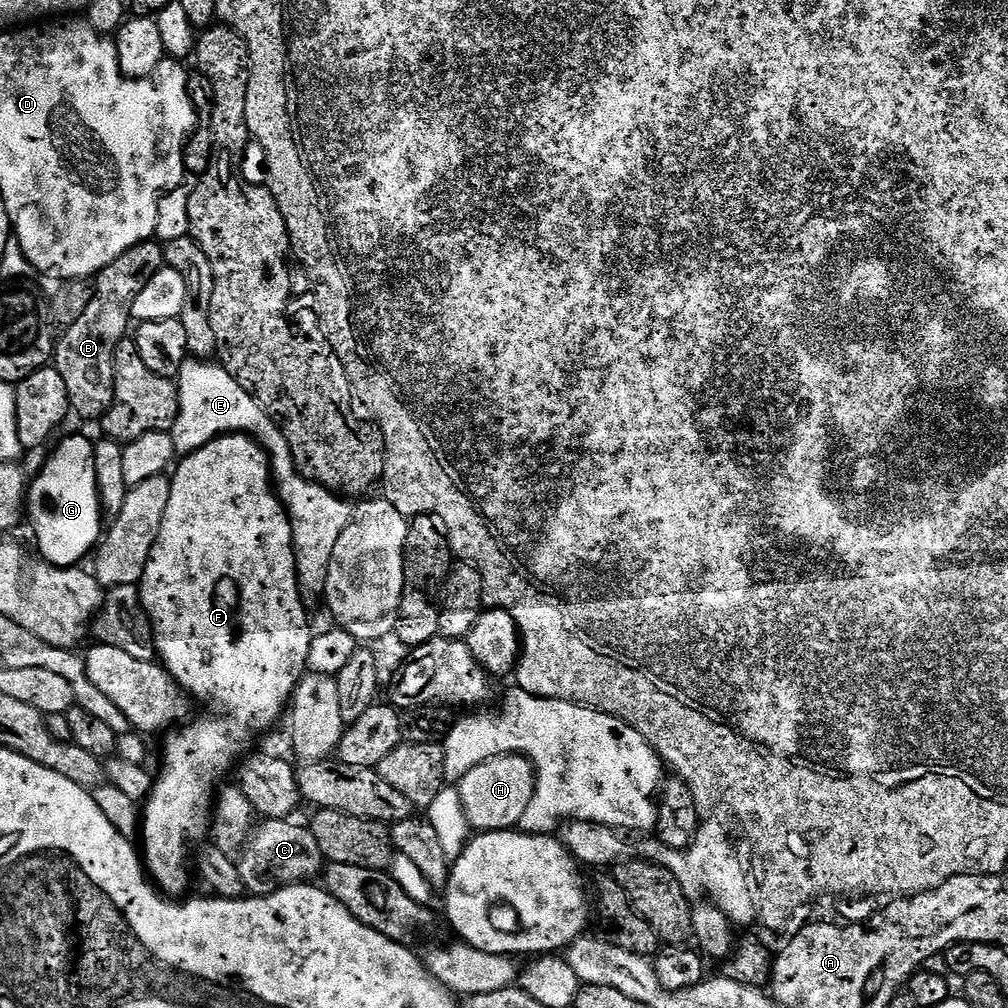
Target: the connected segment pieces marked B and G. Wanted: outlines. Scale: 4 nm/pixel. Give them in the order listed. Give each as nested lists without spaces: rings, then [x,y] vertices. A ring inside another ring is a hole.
[[[155,239],[143,240],[138,246],[126,250],[110,266],[106,266],[95,277],[94,291],[86,314],[74,322],[74,326],[63,329],[62,339],[54,353],[54,366],[66,382],[66,390],[73,413],[88,420],[99,421],[114,402],[116,385],[116,348],[129,335],[128,324],[132,320],[134,298],[142,294],[146,282],[165,268],[164,244]]]
[[[84,436],[66,437],[26,492],[26,516],[32,519],[32,532],[44,555],[41,557],[56,568],[79,565],[80,559],[97,547],[102,536],[102,505],[96,491],[92,445],[93,441]]]

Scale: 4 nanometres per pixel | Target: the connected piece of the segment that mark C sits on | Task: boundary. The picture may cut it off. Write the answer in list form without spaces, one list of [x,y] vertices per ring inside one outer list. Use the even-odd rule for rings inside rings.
[[[265,819],[263,823],[257,830],[256,837],[247,841],[248,849],[243,849],[238,860],[241,876],[251,895],[269,896],[291,884],[315,881],[325,871],[326,859],[311,827],[304,825],[303,828],[300,824],[292,824],[291,819]]]

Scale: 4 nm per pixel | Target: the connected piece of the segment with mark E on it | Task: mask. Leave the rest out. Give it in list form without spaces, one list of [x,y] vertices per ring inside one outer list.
[[[195,358],[185,360],[178,373],[178,387],[180,390],[180,409],[171,433],[176,451],[181,457],[190,455],[194,450],[206,446],[212,440],[218,439],[219,436],[233,434],[251,436],[267,452],[268,462],[272,465],[272,478],[275,487],[278,489],[280,501],[283,502],[289,518],[292,519],[292,545],[296,551],[296,580],[300,584],[300,594],[305,601],[319,601],[326,590],[326,574],[330,574],[330,554],[334,554],[334,545],[338,542],[338,538],[342,538],[342,530],[346,530],[346,526],[352,521],[353,505],[345,502],[330,489],[323,488],[315,480],[308,480],[296,469],[296,463],[292,457],[292,447],[284,436],[283,427],[273,417],[269,416],[259,400],[247,388],[243,388],[235,375],[227,372],[219,363]]]

